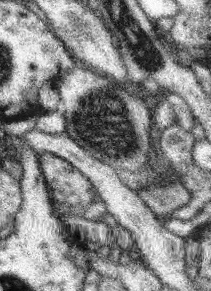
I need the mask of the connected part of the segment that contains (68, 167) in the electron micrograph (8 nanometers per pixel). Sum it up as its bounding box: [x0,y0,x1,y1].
[39,153,97,206]

